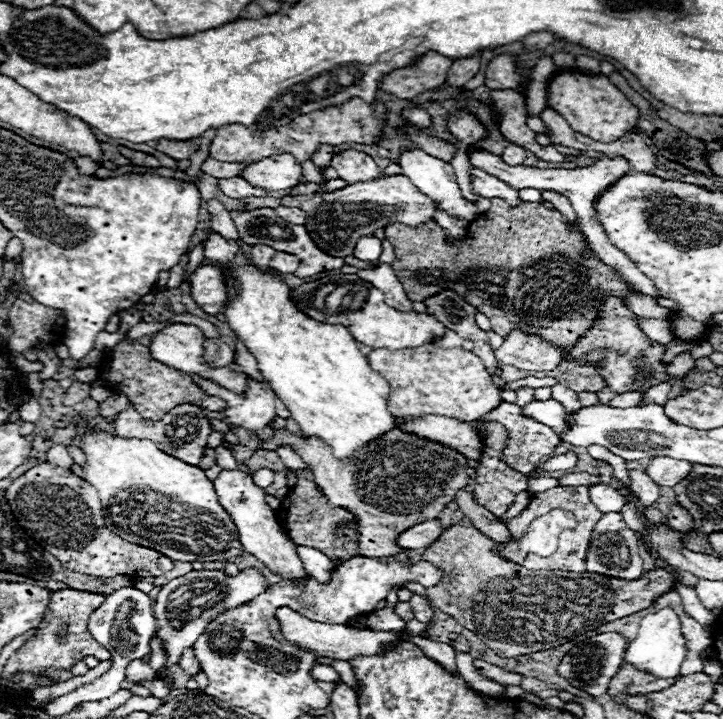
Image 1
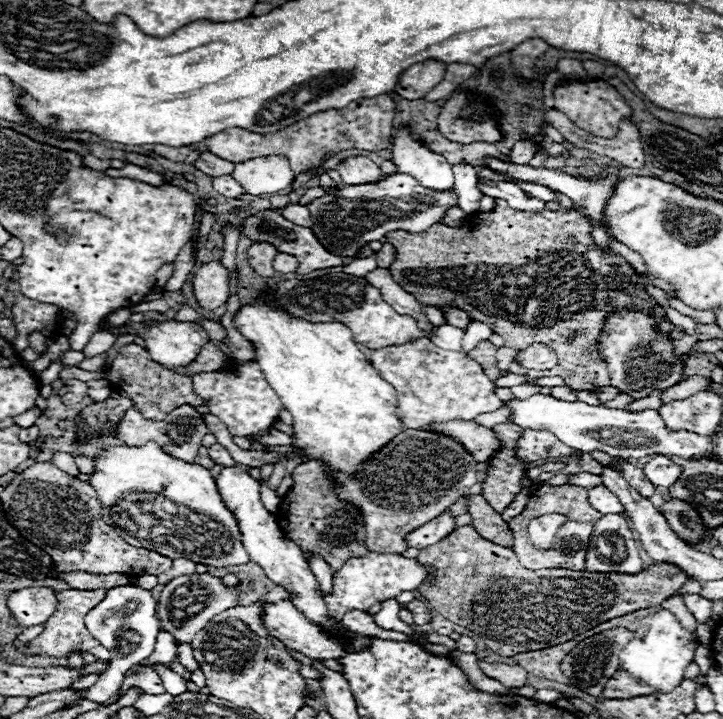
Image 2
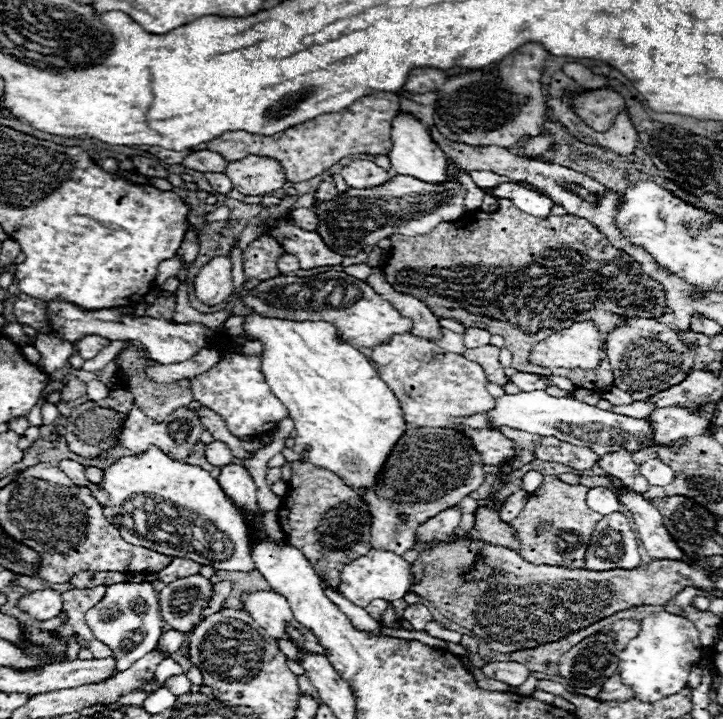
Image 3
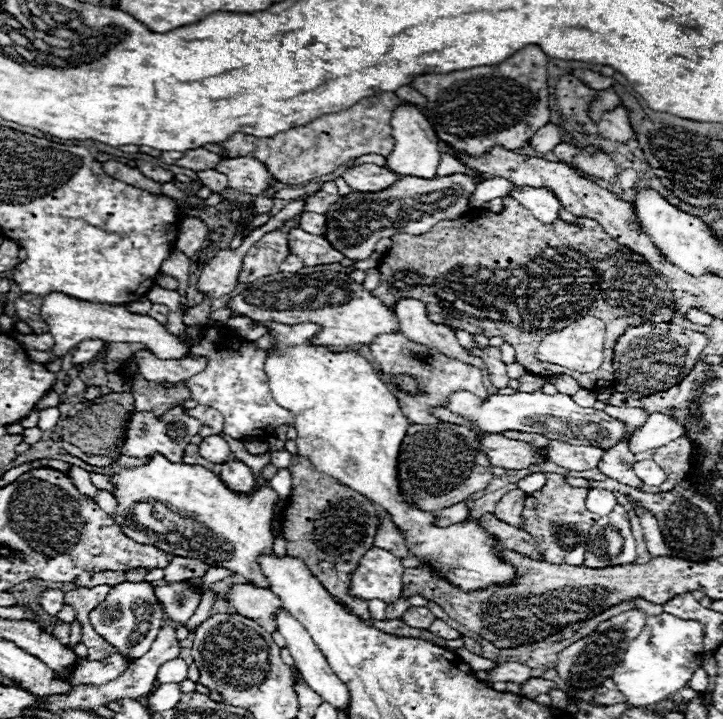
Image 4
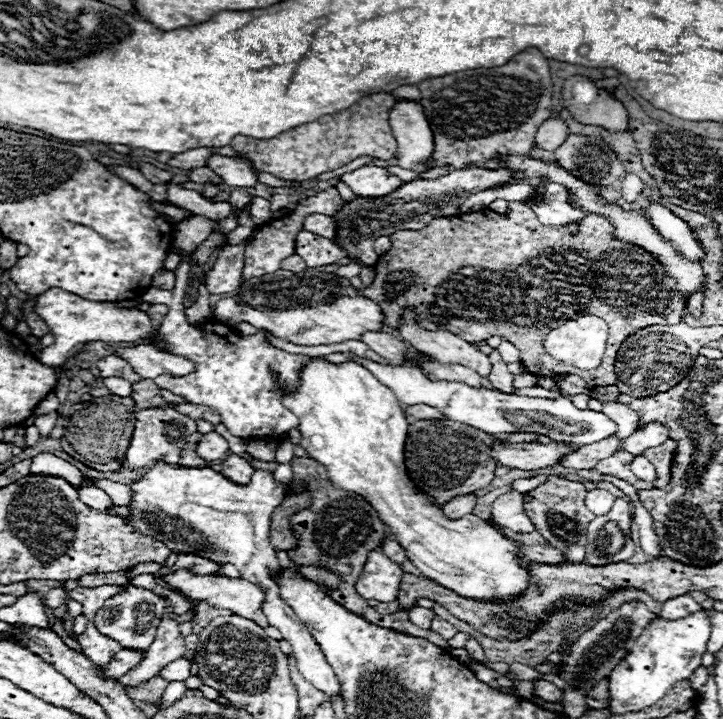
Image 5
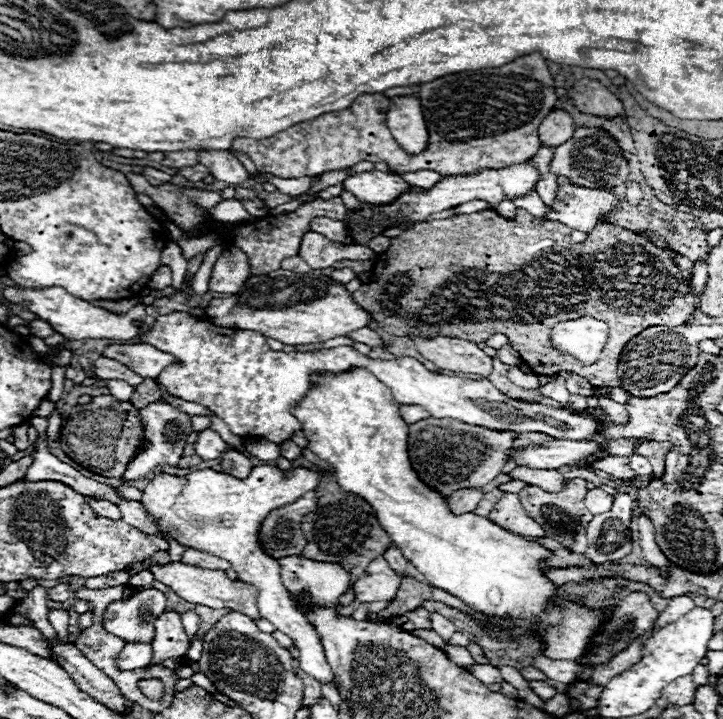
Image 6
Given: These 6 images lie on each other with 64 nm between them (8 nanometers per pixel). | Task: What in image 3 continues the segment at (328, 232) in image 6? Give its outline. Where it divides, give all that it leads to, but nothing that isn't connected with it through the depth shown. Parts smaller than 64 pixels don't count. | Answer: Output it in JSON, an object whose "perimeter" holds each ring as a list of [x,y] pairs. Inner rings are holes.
{"perimeter":[[[292,208],[290,216],[292,216],[294,226],[300,226],[304,230],[316,230],[318,228],[318,218],[310,208]]]}

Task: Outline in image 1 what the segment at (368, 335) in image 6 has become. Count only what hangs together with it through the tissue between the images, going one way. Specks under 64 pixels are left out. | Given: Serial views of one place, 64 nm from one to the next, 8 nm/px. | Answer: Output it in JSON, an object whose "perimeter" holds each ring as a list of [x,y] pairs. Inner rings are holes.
{"perimeter":[[[424,344],[420,348],[402,350],[376,348],[366,358],[392,388],[388,396],[388,410],[394,416],[416,418],[424,414],[438,414],[460,422],[474,422],[500,404],[498,386],[492,382],[492,376],[480,358],[470,350],[444,350],[434,344]]]}

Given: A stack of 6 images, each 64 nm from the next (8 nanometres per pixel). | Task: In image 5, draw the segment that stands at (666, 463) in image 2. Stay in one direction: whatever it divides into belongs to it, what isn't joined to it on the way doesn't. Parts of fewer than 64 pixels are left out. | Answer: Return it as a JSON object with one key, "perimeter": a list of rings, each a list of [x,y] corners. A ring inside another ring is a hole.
{"perimeter":[[[636,456],[636,458],[632,460],[630,468],[632,468],[632,472],[636,474],[638,480],[644,480],[644,482],[650,482],[650,484],[656,482],[656,476],[658,476],[658,474],[656,474],[654,464],[652,464],[648,458],[644,458],[644,456]]]}

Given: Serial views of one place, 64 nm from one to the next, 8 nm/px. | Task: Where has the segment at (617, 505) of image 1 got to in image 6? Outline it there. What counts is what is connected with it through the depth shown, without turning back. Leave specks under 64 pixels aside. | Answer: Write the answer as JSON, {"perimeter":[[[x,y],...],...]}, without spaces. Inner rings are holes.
{"perimeter":[[[594,488],[594,490],[588,490],[584,504],[592,514],[602,514],[612,508],[612,500],[614,500],[612,494],[604,492],[602,488]]]}

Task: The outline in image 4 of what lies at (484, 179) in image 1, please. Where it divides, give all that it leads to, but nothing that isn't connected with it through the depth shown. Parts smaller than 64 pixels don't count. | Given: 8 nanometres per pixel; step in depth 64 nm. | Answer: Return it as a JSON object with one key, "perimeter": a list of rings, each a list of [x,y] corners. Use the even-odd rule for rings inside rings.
{"perimeter":[[[516,186],[516,188],[512,188],[510,196],[514,200],[518,200],[522,206],[526,206],[530,210],[530,214],[544,224],[550,224],[558,218],[560,202],[546,188],[518,188]]]}

